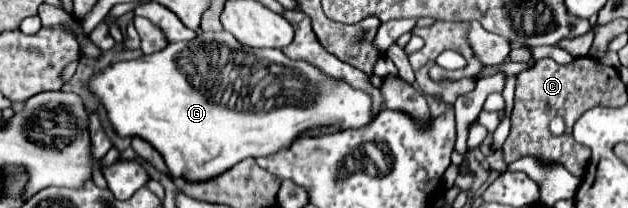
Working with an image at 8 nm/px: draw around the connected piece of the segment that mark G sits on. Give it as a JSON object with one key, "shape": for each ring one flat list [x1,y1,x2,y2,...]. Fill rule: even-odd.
{"shape":[[228,31,198,33,192,41,170,43,152,55,112,63,90,77,88,91,102,103,112,129,120,137,140,137,148,141,164,157,172,175,182,175,184,179,212,179,246,157,272,155,274,151,288,147,292,139,310,127,334,125,354,129,372,119,370,97,366,93,354,91,342,81,324,77,316,67,310,67,310,63,292,61,278,49,246,47],[286,69,290,69,292,75,306,77,308,89,300,91,294,77,286,77]]}

